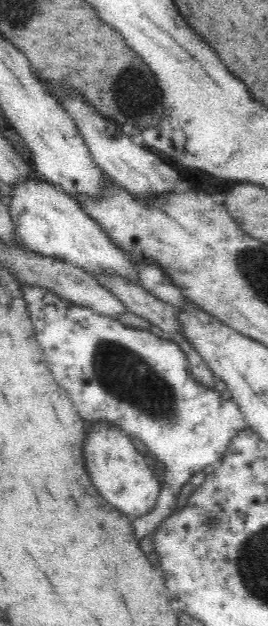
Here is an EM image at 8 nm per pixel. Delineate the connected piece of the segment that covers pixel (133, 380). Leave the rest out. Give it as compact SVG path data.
M21 285L21 290L50 373L70 396L80 417L91 423L108 422L125 434L140 439L148 447L151 460L162 462L166 468L156 507L131 522L136 540L142 541L176 509L182 486L205 467L216 466L231 439L247 427L247 422L232 399L226 400L215 388L196 381L189 370L186 354L175 341L161 339L150 330L126 327L114 318L103 317L91 309L63 300L50 288Z

